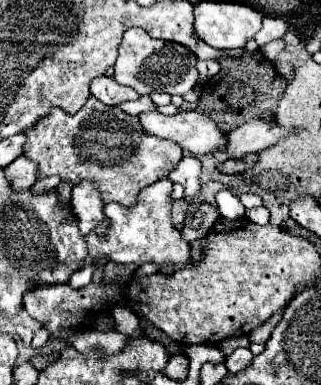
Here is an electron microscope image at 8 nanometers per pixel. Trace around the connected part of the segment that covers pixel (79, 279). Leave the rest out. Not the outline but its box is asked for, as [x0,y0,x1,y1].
[70,264,96,288]

